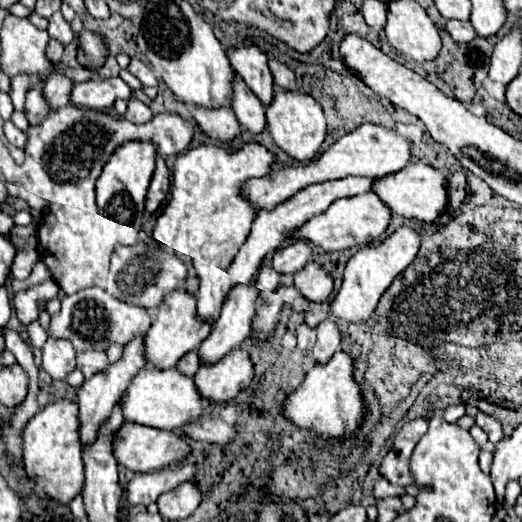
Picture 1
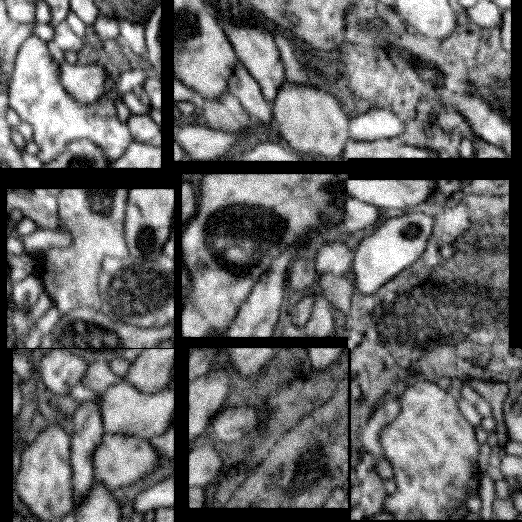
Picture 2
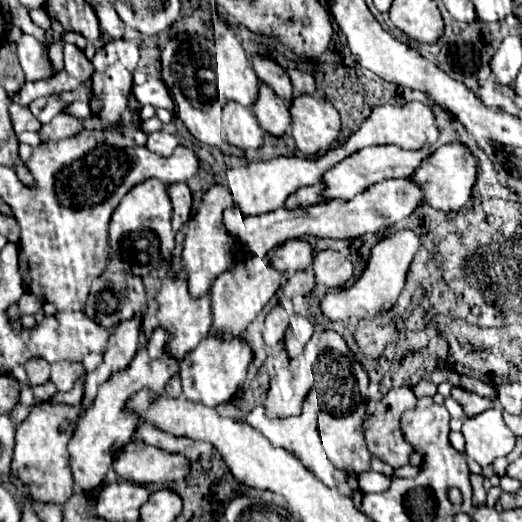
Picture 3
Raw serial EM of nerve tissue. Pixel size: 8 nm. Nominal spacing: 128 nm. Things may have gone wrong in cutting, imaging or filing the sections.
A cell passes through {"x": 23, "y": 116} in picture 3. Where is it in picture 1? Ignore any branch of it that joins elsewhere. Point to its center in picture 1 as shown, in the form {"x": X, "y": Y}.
{"x": 3, "y": 103}

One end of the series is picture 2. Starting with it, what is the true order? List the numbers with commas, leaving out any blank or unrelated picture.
2, 1, 3

